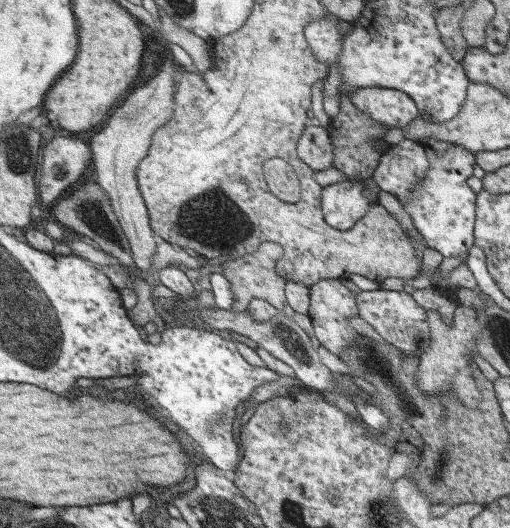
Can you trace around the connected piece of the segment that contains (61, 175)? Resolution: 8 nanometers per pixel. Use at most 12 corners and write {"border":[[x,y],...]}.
{"border":[[54,138],[43,154],[46,204],[75,188],[93,152],[78,138]]}

